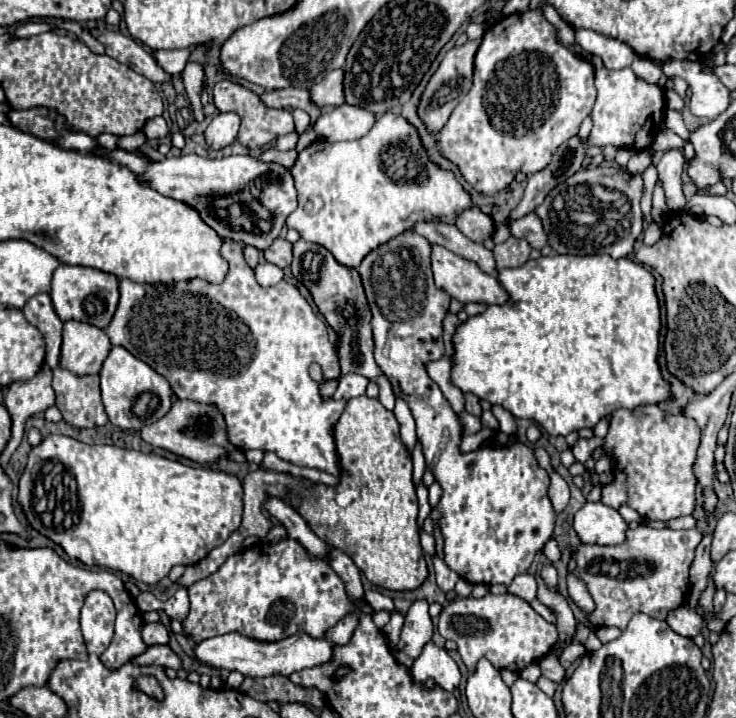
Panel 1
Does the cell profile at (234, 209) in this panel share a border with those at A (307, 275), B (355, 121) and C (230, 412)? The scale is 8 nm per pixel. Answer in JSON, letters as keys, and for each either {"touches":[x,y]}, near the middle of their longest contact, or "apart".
{"A":"apart","B":"apart","C":{"touches":[234,240]}}

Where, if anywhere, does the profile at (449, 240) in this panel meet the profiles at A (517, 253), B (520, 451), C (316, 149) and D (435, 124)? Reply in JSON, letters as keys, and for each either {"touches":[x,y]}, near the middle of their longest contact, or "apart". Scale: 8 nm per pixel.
{"A":{"touches":[495,260]},"B":{"touches":[422,235]},"C":{"touches":[432,222]},"D":"apart"}

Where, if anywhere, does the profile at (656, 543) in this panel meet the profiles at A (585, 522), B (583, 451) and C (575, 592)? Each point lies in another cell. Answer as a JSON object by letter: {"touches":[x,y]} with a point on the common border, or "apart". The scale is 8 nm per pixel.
{"A":{"touches":[607,545]},"B":"apart","C":{"touches":[583,584]}}

